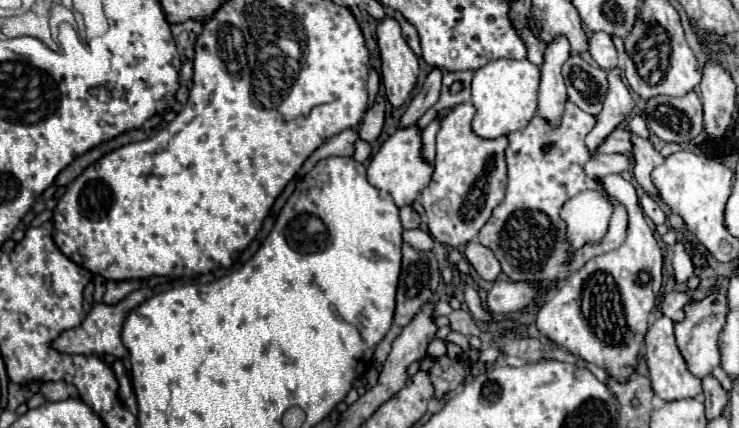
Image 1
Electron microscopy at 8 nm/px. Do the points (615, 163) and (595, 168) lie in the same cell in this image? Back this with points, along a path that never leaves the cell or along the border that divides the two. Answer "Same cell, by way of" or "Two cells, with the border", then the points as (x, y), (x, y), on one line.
Same cell, by way of (603, 169)

